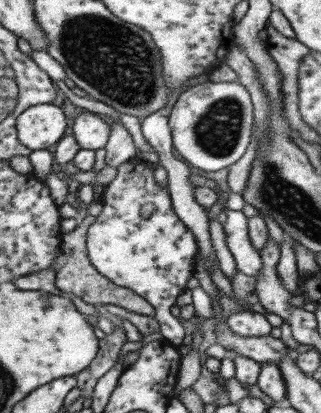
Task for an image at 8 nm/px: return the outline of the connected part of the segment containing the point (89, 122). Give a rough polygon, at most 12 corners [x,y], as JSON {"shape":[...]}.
{"shape":[[95,113],[74,119],[78,147],[96,151],[106,145],[110,122]]}

